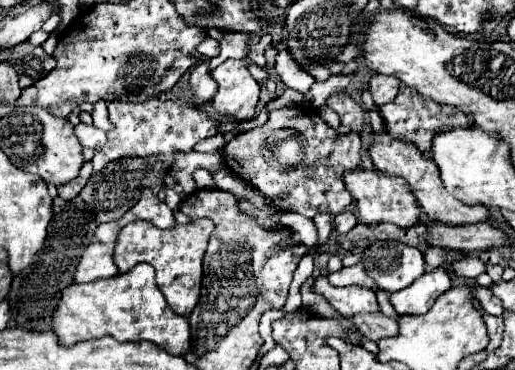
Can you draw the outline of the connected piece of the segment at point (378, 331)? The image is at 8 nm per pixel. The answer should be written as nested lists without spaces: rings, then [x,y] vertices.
[[[359,315],[357,319],[351,319],[353,325],[361,331],[363,337],[371,341],[379,341],[383,337],[395,337],[399,333],[399,325],[395,319],[381,315]]]

